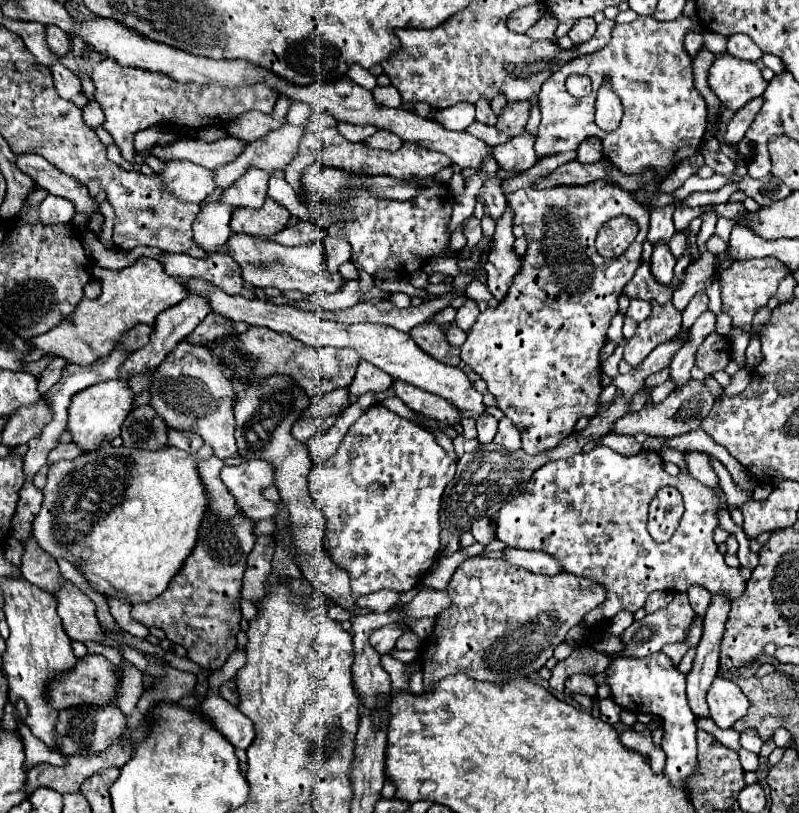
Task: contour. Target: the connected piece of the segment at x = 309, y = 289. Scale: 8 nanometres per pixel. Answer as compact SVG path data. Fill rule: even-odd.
M232 234L226 242L230 256L242 270L242 278L258 288L274 286L278 290L300 290L306 294L332 294L344 286L340 274L328 272L326 252L322 242L308 242L302 246L282 246L274 240L264 240L248 234Z

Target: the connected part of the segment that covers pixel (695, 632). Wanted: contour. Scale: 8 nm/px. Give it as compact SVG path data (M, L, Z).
M694 618L694 622L692 622L692 630L690 630L690 634L688 634L686 644L696 646L696 644L700 642L700 638L702 638L702 620L700 620L700 618Z

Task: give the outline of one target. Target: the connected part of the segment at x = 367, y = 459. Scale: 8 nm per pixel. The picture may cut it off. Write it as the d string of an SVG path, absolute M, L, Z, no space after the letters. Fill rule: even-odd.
M382 404L366 408L350 426L338 452L322 466L312 467L308 489L326 516L326 548L332 560L350 574L352 592L360 592L360 596L382 588L408 592L422 580L440 550L440 498L454 472L456 460L438 446L428 430L392 414Z

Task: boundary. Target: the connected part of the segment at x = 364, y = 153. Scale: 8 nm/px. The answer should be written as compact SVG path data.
M328 128L320 134L320 142L322 142L322 162L326 166L332 168L342 168L348 172L356 172L356 174L390 174L394 178L406 180L406 178L428 178L428 176L436 176L442 168L450 166L450 158L416 146L414 142L404 142L400 150L396 152L388 152L388 150L372 150L368 148L364 142L348 142L336 128Z

